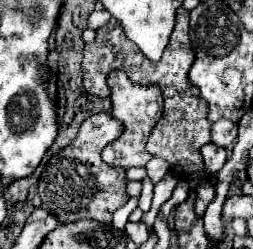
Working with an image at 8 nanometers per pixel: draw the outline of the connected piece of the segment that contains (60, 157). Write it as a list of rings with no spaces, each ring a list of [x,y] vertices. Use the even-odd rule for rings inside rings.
[[[110,113],[90,115],[88,121],[80,125],[76,139],[46,163],[38,183],[38,195],[42,197],[42,207],[54,213],[60,223],[74,223],[80,219],[110,223],[112,213],[130,199],[126,193],[126,169],[106,165],[100,157],[102,149],[118,139],[122,131],[124,125]]]

